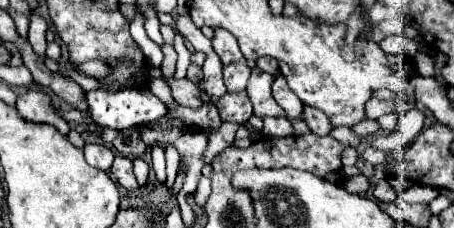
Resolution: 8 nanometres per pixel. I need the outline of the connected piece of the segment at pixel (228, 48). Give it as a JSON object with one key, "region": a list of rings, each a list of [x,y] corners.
{"region":[[[215,27],[213,29],[215,35],[213,35],[213,49],[219,53],[221,57],[221,63],[227,65],[227,63],[233,63],[235,59],[241,59],[243,53],[239,51],[239,45],[237,45],[237,39],[223,27]]]}

